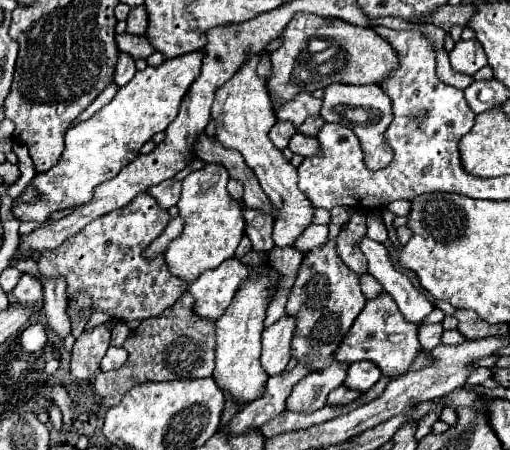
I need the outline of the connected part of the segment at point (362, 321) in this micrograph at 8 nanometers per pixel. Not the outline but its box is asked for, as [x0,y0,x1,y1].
[334,294,422,378]

